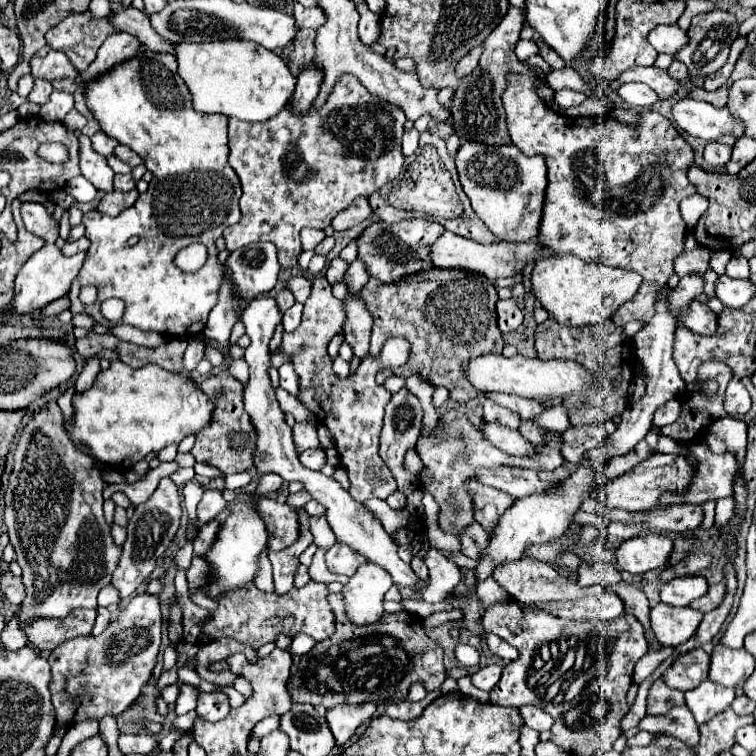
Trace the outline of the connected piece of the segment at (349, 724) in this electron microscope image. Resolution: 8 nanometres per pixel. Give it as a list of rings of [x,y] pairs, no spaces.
[[[365,702],[365,704],[341,704],[325,712],[327,724],[331,734],[335,736],[335,744],[341,746],[345,744],[361,726],[365,720],[369,720],[377,710],[375,702]]]

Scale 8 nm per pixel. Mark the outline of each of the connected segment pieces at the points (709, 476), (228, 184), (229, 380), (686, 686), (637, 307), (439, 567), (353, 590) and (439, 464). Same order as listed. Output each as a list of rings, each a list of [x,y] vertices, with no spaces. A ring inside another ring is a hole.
[[[705,442],[687,444],[695,456],[699,458],[699,468],[693,482],[683,492],[663,492],[657,506],[671,506],[671,504],[703,504],[709,498],[719,500],[723,496],[731,496],[731,482],[733,472],[737,470],[737,460],[731,454],[713,454],[707,450]]]
[[[151,50],[139,52],[135,58],[129,58],[127,62],[121,62],[119,66],[107,70],[107,74],[99,74],[99,78],[87,82],[85,102],[107,136],[115,138],[119,144],[129,146],[145,160],[147,170],[153,172],[153,180],[149,182],[149,190],[145,194],[139,194],[137,202],[123,210],[119,216],[105,216],[97,210],[91,210],[83,216],[85,238],[91,242],[91,248],[87,252],[87,262],[83,264],[83,270],[79,272],[69,290],[71,312],[87,312],[99,324],[111,328],[111,322],[105,320],[101,314],[101,302],[107,298],[121,298],[125,302],[125,314],[121,324],[129,324],[139,330],[155,330],[179,338],[203,332],[207,316],[217,302],[219,280],[223,274],[223,266],[217,260],[215,240],[223,234],[227,226],[241,220],[241,182],[227,162],[227,118],[219,114],[211,116],[195,112],[191,104],[191,94],[187,92],[187,86],[177,74],[175,56]],[[131,236],[139,236],[139,244],[127,246],[127,240]],[[193,242],[203,242],[209,250],[209,256],[201,270],[183,272],[175,266],[173,258],[179,250]],[[89,284],[97,288],[97,300],[91,306],[85,306],[79,300],[79,290]]]
[[[227,370],[219,372],[217,376],[205,378],[199,388],[207,396],[211,396],[211,402],[215,404],[215,410],[211,414],[211,422],[207,428],[203,428],[197,434],[195,446],[191,454],[195,456],[197,462],[209,462],[217,466],[223,474],[233,474],[233,472],[243,472],[253,466],[253,450],[255,450],[255,428],[249,420],[249,414],[243,408],[243,384],[233,378]]]
[[[693,650],[673,660],[673,664],[663,674],[663,682],[669,688],[687,692],[699,686],[707,678],[707,674],[709,674],[709,654],[705,650]]]
[[[511,74],[511,78],[507,80],[507,90],[503,92],[503,108],[507,112],[507,128],[509,128],[509,136],[511,142],[527,156],[543,156],[547,162],[547,194],[545,194],[545,204],[543,204],[543,218],[539,224],[539,234],[537,234],[537,242],[551,250],[553,254],[561,256],[561,254],[573,254],[577,258],[581,258],[583,262],[599,262],[605,266],[617,266],[623,270],[633,270],[637,274],[643,276],[643,280],[653,280],[651,284],[641,284],[639,286],[639,294],[635,294],[635,298],[631,298],[629,302],[621,305],[612,317],[617,326],[624,326],[633,318],[639,318],[643,322],[649,322],[655,314],[655,296],[657,290],[661,286],[667,284],[669,276],[673,274],[673,260],[683,252],[683,240],[685,240],[685,222],[681,218],[679,212],[679,202],[691,194],[695,194],[695,186],[687,180],[687,166],[693,162],[693,148],[691,144],[687,144],[681,134],[673,128],[673,124],[661,116],[659,112],[643,112],[641,124],[639,126],[627,126],[617,122],[611,116],[595,116],[595,118],[571,118],[571,116],[561,116],[555,110],[551,110],[535,92],[535,80],[531,78],[531,74]]]
[[[435,548],[429,550],[425,564],[429,568],[429,584],[427,590],[423,590],[421,598],[425,602],[435,604],[445,600],[453,592],[453,588],[461,582],[461,572],[451,560],[441,556]]]
[[[371,562],[359,566],[341,592],[351,622],[357,626],[377,622],[383,614],[383,594],[391,586],[391,576],[381,566]]]
[[[451,410],[439,426],[433,430],[431,436],[419,438],[417,442],[417,452],[423,460],[423,464],[431,470],[431,486],[429,492],[439,504],[439,526],[445,532],[459,534],[467,524],[473,522],[473,504],[471,496],[465,490],[465,482],[475,478],[477,468],[497,468],[497,466],[521,466],[521,468],[533,468],[533,470],[555,470],[563,466],[565,458],[561,454],[561,444],[563,438],[559,432],[547,432],[547,442],[539,448],[539,454],[533,454],[531,458],[519,458],[511,454],[503,454],[499,448],[491,446],[481,434],[479,428],[473,428],[469,420]]]

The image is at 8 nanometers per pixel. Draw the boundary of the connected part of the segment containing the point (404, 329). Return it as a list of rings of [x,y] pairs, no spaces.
[[[431,268],[427,272],[409,274],[393,284],[369,278],[357,296],[375,316],[369,352],[373,358],[379,356],[383,342],[391,336],[403,336],[411,342],[409,362],[393,372],[379,370],[375,376],[377,384],[383,384],[391,374],[403,378],[419,376],[435,388],[445,386],[453,400],[471,400],[479,394],[463,376],[463,362],[483,354],[501,354],[505,346],[495,322],[495,304],[499,298],[489,278],[467,270]]]

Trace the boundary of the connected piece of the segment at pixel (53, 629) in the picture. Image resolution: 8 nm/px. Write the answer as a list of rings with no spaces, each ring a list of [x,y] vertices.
[[[73,610],[67,618],[33,618],[31,622],[21,620],[23,630],[27,632],[29,644],[39,650],[55,650],[59,644],[77,638],[89,636],[95,624],[97,610]]]

